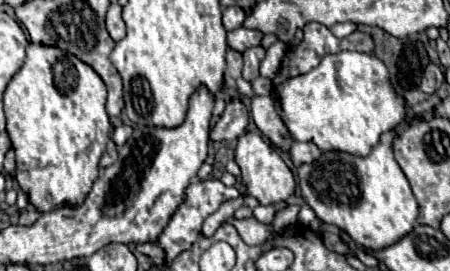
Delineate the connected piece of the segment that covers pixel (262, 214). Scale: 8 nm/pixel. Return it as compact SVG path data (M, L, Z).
M284 202L270 204L270 206L258 206L258 208L254 208L254 218L260 220L260 222L264 222L264 224L270 224L272 218L274 218L274 214L276 214L276 210L280 210L284 206L286 206Z

